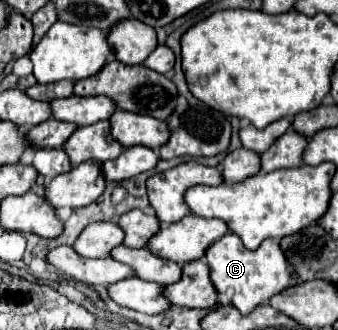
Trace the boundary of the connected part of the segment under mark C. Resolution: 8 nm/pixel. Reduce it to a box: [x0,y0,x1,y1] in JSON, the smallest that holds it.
[206,232,298,314]

